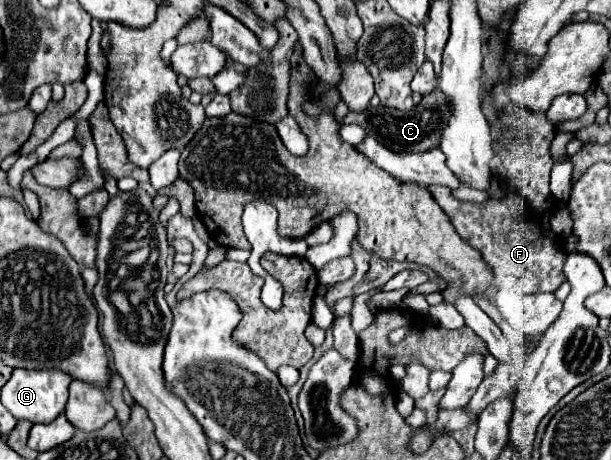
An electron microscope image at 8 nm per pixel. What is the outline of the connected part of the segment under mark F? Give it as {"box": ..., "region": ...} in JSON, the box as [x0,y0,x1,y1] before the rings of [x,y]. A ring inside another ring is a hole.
{"box":[427,93,567,293],"region":[[[503,93],[497,101],[503,105],[499,119],[521,133],[519,141],[515,141],[509,151],[495,151],[505,165],[507,195],[503,199],[491,199],[477,205],[455,199],[451,189],[445,185],[429,185],[427,189],[441,209],[445,209],[457,233],[481,251],[483,259],[495,273],[495,283],[501,289],[513,289],[517,293],[553,293],[565,281],[563,263],[567,257],[559,249],[557,235],[549,227],[549,217],[553,213],[553,195],[549,191],[553,159],[549,155],[549,145],[555,137],[555,127],[543,111],[529,111],[513,105]]]}

